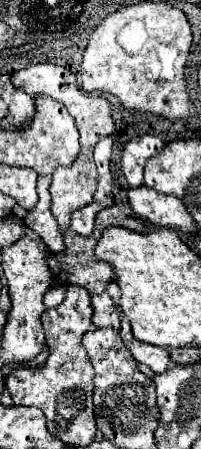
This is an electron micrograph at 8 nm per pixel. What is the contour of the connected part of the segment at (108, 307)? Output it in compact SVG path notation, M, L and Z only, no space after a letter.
M108 293L92 295L92 307L94 307L94 325L96 327L114 327L120 329L120 317L118 317L118 307L116 303L108 297Z

